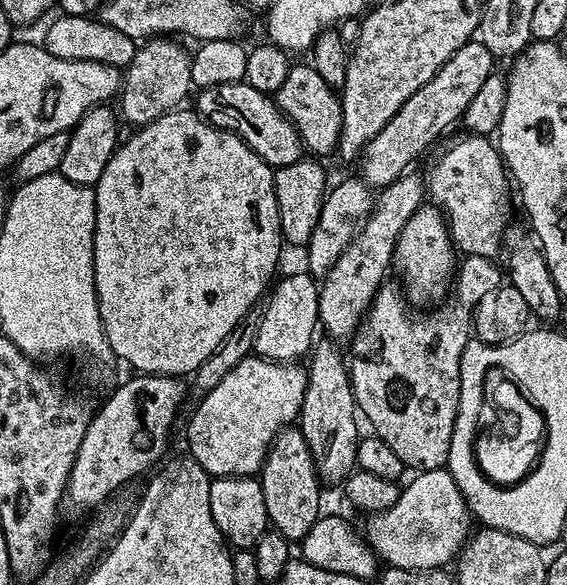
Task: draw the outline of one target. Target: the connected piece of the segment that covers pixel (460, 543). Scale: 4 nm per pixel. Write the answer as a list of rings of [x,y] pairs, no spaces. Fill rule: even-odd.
[[[449,468],[423,469],[402,485],[402,494],[388,511],[365,518],[366,542],[379,562],[392,568],[440,569],[449,566],[472,536],[472,514]]]

